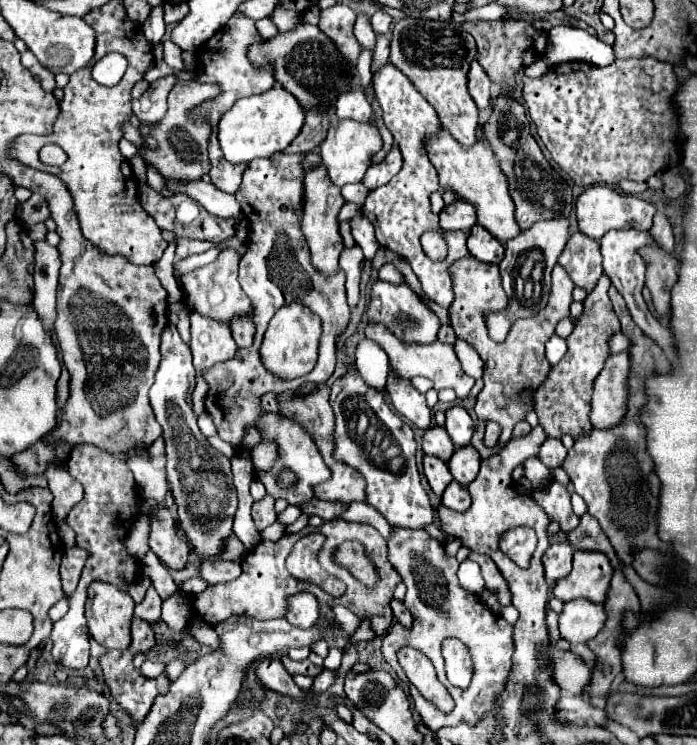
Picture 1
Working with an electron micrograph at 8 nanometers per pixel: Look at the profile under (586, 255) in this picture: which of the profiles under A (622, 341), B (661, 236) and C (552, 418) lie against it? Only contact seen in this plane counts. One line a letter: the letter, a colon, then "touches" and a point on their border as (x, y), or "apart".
A: apart
B: apart
C: touches (596, 283)

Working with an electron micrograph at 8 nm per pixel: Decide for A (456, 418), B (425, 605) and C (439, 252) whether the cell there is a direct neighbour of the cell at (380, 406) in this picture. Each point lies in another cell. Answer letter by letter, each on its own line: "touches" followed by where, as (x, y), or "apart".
A: apart
B: touches (409, 527)
C: apart

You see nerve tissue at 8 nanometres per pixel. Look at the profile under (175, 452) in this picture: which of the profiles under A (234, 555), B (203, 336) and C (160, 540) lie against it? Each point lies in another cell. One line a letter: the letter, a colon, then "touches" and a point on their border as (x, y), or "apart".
A: touches (225, 546)
B: touches (195, 381)
C: touches (187, 544)

